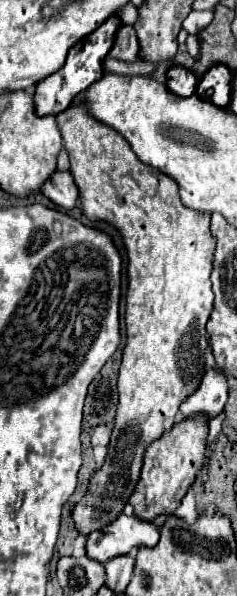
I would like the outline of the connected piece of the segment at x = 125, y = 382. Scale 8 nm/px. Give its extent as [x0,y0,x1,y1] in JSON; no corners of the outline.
[56,102,214,534]

